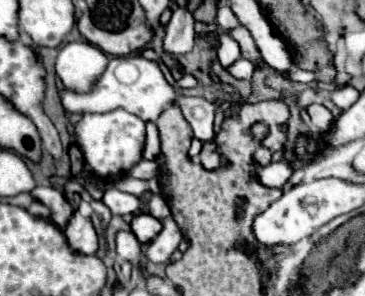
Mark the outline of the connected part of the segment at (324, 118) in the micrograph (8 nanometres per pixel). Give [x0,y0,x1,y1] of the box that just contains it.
[306,104,334,134]

